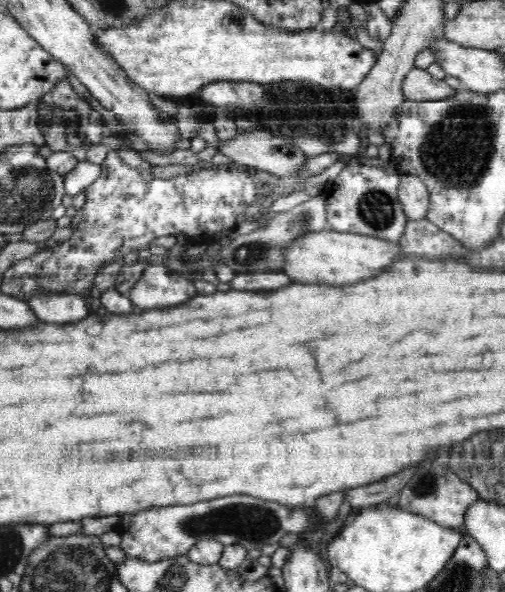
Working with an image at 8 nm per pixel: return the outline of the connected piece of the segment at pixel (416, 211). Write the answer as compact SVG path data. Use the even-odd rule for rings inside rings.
M399 173L398 197L408 221L426 217L430 205L429 190L416 175Z

